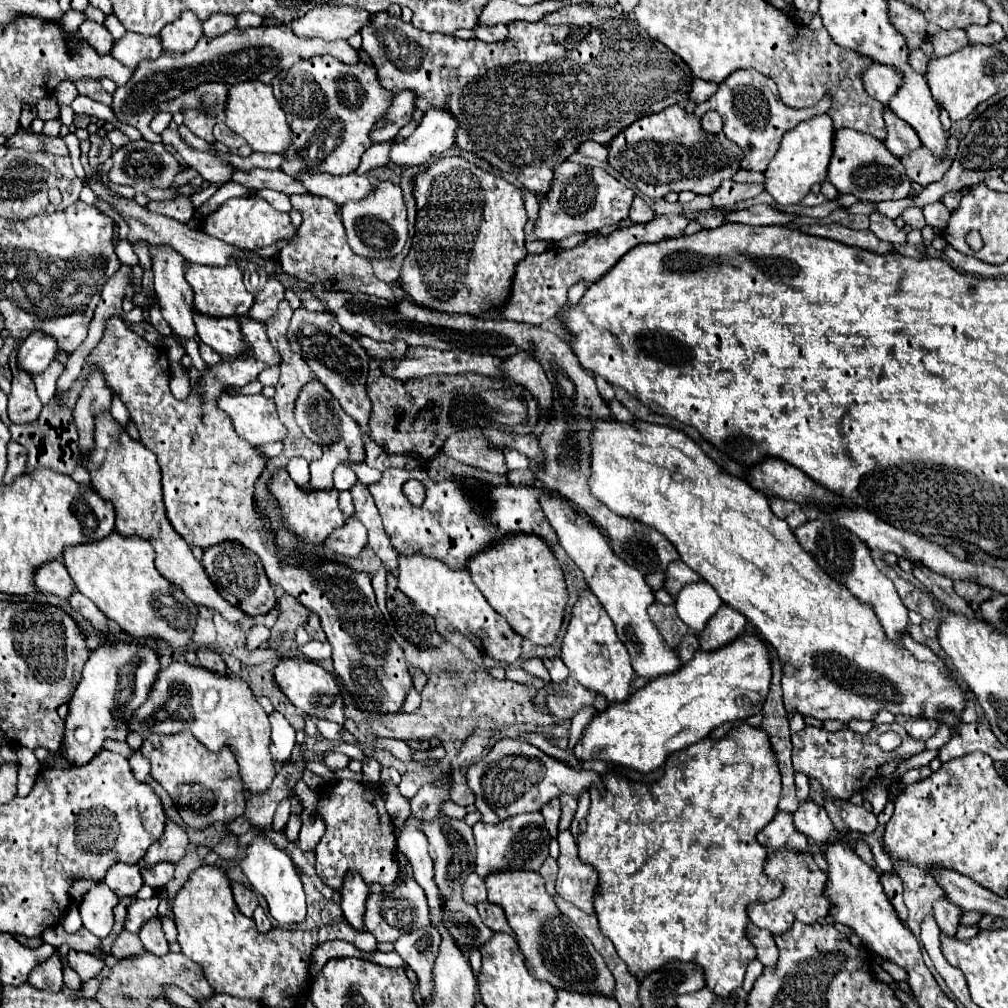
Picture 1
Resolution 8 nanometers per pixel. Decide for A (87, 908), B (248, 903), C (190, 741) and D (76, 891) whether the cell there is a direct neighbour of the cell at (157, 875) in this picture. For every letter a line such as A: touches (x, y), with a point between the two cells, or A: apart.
A: apart
B: apart
C: apart
D: apart

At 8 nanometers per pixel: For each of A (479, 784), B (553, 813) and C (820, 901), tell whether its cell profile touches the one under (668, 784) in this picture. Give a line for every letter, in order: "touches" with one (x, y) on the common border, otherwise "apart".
A: touches (603, 784)
B: apart
C: touches (770, 879)

